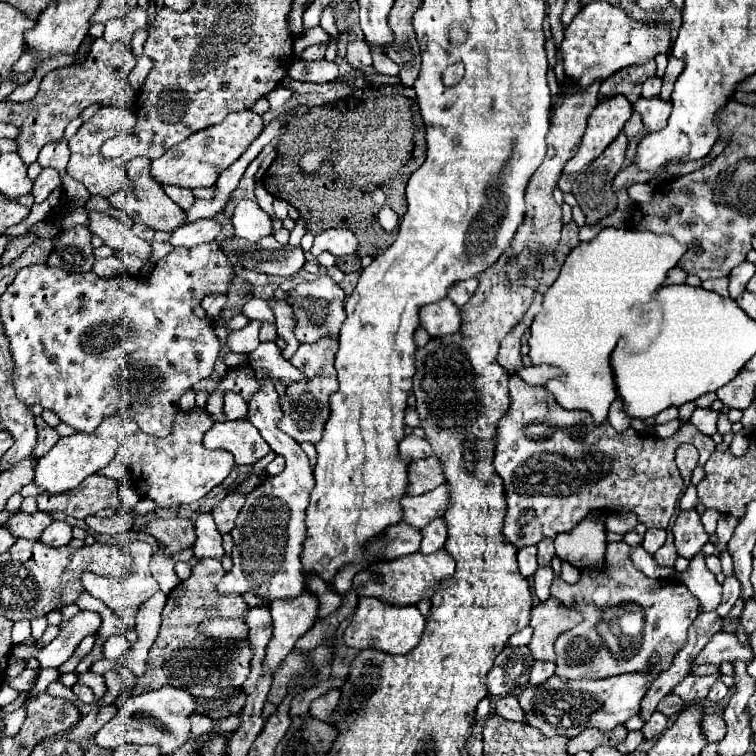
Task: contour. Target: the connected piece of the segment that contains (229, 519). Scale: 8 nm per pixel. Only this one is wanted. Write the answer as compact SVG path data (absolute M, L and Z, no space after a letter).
M232 492L232 494L228 494L228 496L212 510L212 516L214 516L216 526L218 526L220 532L230 532L230 528L234 526L236 516L238 516L238 512L240 512L240 508L244 506L244 498L246 498L246 496Z

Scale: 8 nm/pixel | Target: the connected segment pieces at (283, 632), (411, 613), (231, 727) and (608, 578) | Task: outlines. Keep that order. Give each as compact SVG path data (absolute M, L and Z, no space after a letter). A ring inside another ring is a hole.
M306 590L294 600L274 600L270 604L270 614L274 632L266 648L264 672L274 674L292 652L296 640L314 626L318 618L318 598Z
M360 598L356 614L344 632L344 642L358 650L374 648L386 654L408 654L420 642L424 634L424 624L426 620L416 606L398 608L398 606L384 604L376 598Z
M234 714L228 718L220 718L216 724L216 732L236 732L238 726L240 726L240 718Z
M610 542L602 568L598 572L580 574L580 580L574 586L556 576L552 596L584 616L582 624L560 634L556 640L556 674L570 680L610 678L628 672L652 672L652 680L656 680L656 676L672 664L672 656L676 656L676 652L686 644L688 626L700 612L698 600L682 582L674 578L652 580L640 572L630 562L630 548L626 542ZM630 606L642 608L642 642L638 642L638 636L626 634L620 626L618 608L630 610ZM654 654L658 656L656 664L650 662Z

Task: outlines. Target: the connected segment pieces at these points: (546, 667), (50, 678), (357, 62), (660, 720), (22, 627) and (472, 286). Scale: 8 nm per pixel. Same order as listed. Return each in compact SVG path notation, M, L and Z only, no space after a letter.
M534 662L532 670L530 670L530 684L542 684L552 674L554 674L552 662Z
M46 668L40 670L40 678L36 682L36 688L30 692L30 696L38 696L40 692L45 692L48 685L58 679L59 672L57 669Z
M354 40L348 44L348 54L346 60L352 68L362 68L362 66L372 66L372 54L370 46L364 40Z
M654 712L652 718L650 718L650 720L644 724L644 728L642 728L644 738L646 738L646 740L654 740L656 736L660 736L660 734L664 732L664 728L666 728L666 722L668 722L668 718L666 718L664 714Z
M20 620L14 624L14 630L12 630L12 638L14 638L14 644L22 644L30 638L30 622L28 620Z
M470 278L470 280L458 282L458 284L454 284L454 286L450 288L448 298L450 298L458 308L462 308L462 306L470 300L470 296L476 292L476 288L478 288L478 278Z

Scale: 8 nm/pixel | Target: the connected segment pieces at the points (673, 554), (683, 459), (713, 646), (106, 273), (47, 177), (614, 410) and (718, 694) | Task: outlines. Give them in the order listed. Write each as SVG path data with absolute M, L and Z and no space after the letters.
M668 528L666 532L668 532L668 538L666 538L664 546L654 554L654 558L656 558L656 562L658 562L660 566L674 566L674 562L676 562L676 558L678 558L678 552L676 552L676 546L674 546L672 530Z
M682 444L676 450L676 466L678 466L686 486L690 484L690 476L692 476L692 470L696 468L696 464L698 464L698 450L692 444Z
M718 632L718 634L712 636L712 640L696 656L696 662L692 662L692 666L690 666L690 674L700 664L716 664L716 666L720 666L724 660L734 662L734 660L752 660L752 658L754 658L752 648L742 646L734 634Z
M110 256L110 258L96 260L92 272L96 272L96 274L102 276L102 278L110 278L110 276L122 274L122 272L126 272L126 270L124 270L124 264L122 264L122 260L120 260L118 256Z
M42 168L42 172L38 174L36 182L34 182L34 190L32 190L32 196L34 200L40 204L44 202L52 190L56 190L60 186L60 174L52 168Z
M616 400L616 402L610 406L608 420L610 420L610 424L614 426L614 430L616 430L616 432L624 432L624 430L630 426L630 420L632 420L632 418L624 412L622 402L620 402L620 400Z
M718 678L708 692L708 700L722 700L722 698L726 698L726 694L728 694L728 686Z

